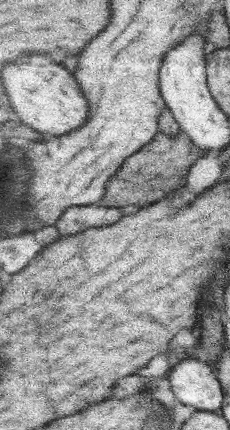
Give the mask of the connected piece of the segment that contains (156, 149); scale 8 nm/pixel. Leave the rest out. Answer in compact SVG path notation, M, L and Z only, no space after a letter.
M157 133L151 143L141 147L137 153L129 155L121 163L119 171L107 181L105 195L103 195L103 199L107 203L105 207L119 207L119 205L123 205L123 207L127 207L127 205L149 207L149 205L157 203L159 199L169 197L175 189L181 189L185 185L189 167L201 157L205 157L205 153L199 151L187 139L185 133L177 133L175 137L167 137L167 135Z

